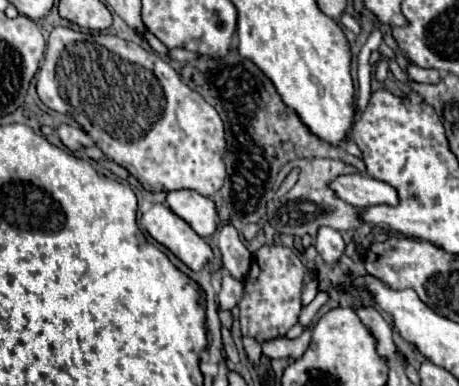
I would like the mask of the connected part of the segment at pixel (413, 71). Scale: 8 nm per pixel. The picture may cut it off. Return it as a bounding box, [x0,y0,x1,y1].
[407,64,441,84]

